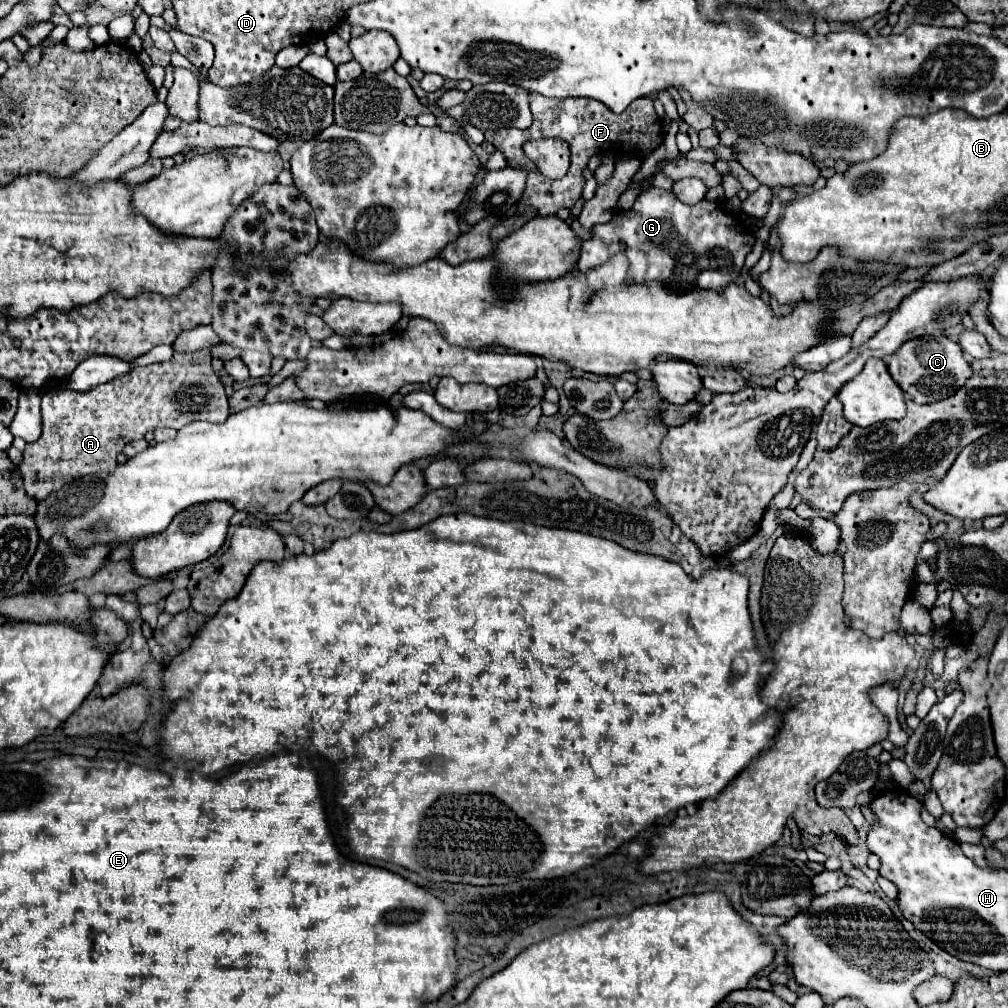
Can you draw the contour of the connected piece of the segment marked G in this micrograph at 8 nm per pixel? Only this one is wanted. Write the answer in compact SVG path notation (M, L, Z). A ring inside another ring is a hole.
M658 187L646 189L632 209L618 211L610 223L594 225L592 233L594 239L582 243L580 271L598 267L618 251L626 251L630 277L636 283L660 279L678 293L692 289L722 291L724 285L740 277L744 259L754 247L754 235L744 231L718 203L702 199L696 205L686 205L672 191Z

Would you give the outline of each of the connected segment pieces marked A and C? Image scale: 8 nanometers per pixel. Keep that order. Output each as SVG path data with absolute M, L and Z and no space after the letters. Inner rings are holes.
M206 349L196 353L174 353L174 357L166 363L136 367L130 373L120 375L88 393L72 393L68 389L46 393L42 397L42 435L38 441L26 445L24 459L18 465L26 493L32 499L42 501L74 479L94 473L112 473L116 469L116 457L124 449L124 445L134 439L142 439L148 431L154 431L158 427L182 429L184 425L194 421L226 421L226 417L230 415L228 397L224 393L220 377L212 371L210 361L212 359Z
M930 335L906 341L894 355L886 359L892 379L908 393L916 403L934 403L954 395L966 379L972 377L972 367L964 357L962 347L946 335Z

